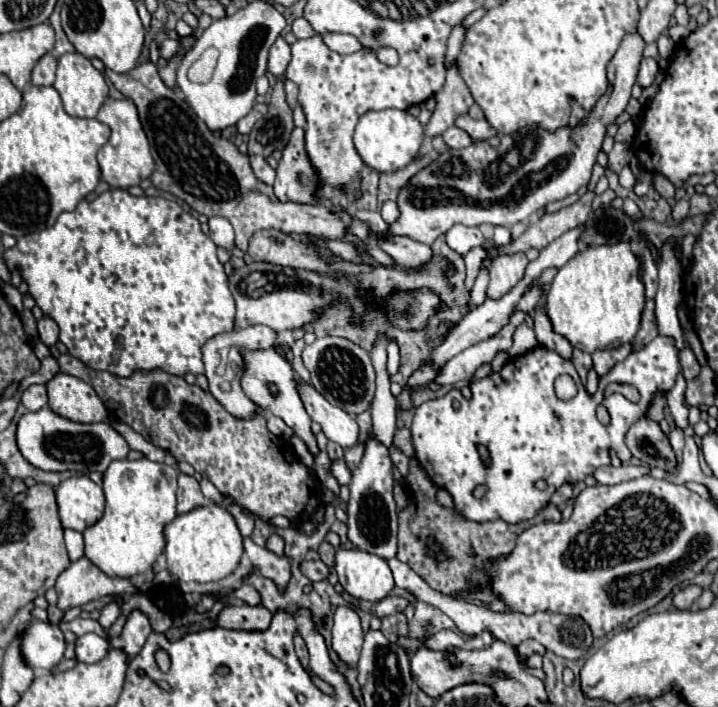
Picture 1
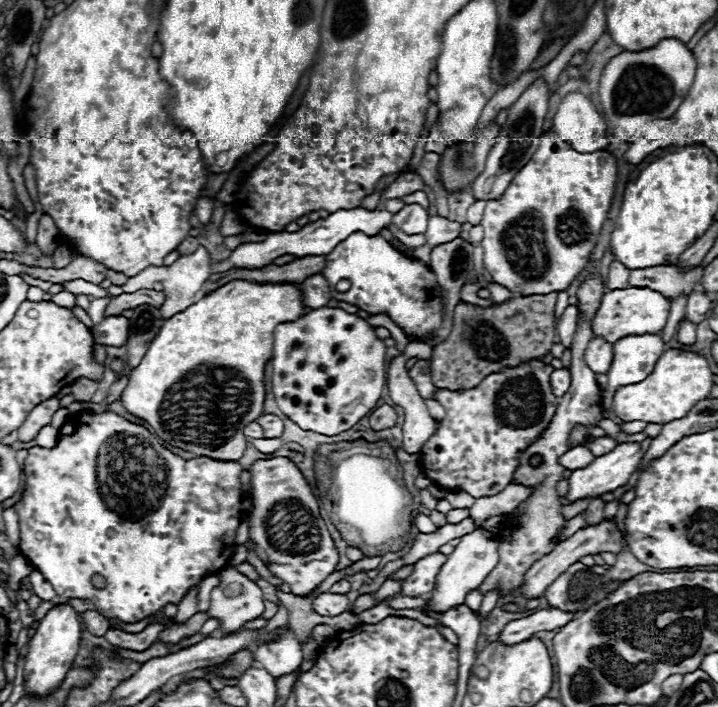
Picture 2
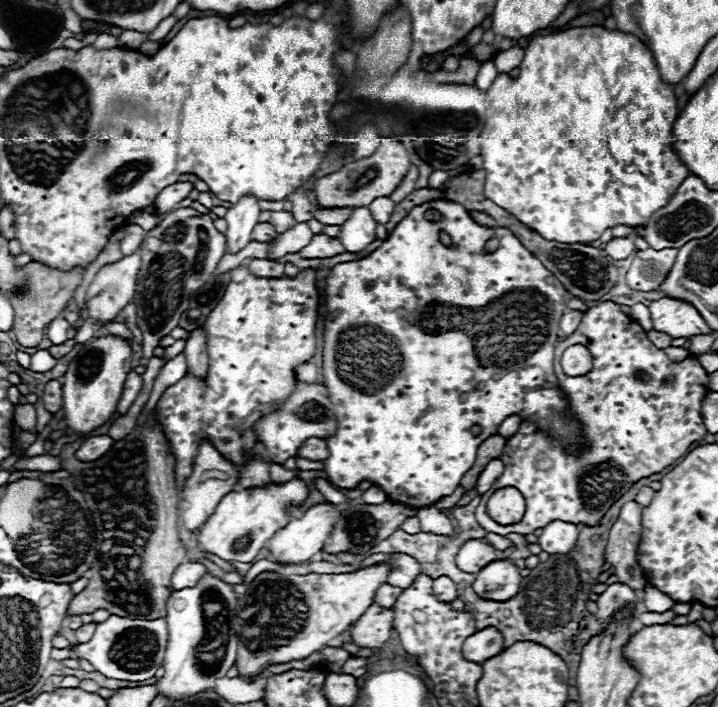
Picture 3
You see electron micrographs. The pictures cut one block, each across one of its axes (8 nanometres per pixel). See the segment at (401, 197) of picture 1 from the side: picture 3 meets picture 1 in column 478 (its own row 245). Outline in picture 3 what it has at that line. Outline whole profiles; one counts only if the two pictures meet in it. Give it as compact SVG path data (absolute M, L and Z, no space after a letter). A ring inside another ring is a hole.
M194 208L164 214L162 222L144 236L140 246L142 266L138 272L138 288L132 300L138 314L136 322L143 334L143 356L150 358L160 338L178 326L180 314L186 312L190 304L186 298L192 298L210 280L224 256L224 248L226 236L214 228L214 220L208 214L200 214Z

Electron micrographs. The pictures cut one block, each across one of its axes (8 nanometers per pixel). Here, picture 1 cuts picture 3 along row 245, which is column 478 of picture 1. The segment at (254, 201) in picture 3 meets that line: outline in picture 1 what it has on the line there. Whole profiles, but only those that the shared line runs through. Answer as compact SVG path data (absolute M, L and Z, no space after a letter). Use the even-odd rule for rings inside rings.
M456 224L446 232L446 240L448 246L458 252L460 256L468 254L468 250L472 250L472 246L482 246L486 242L484 234L480 232L480 228L476 226L464 226L464 224Z

